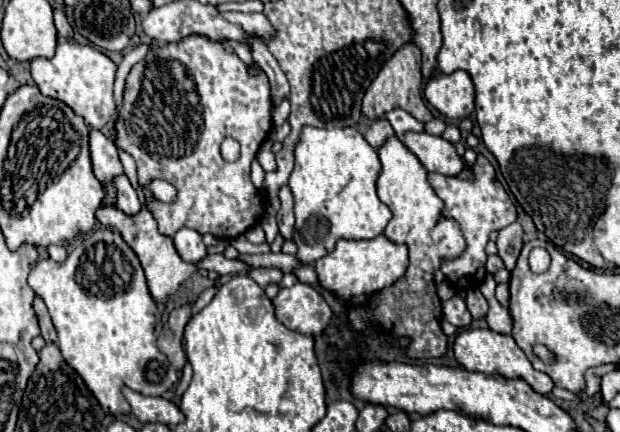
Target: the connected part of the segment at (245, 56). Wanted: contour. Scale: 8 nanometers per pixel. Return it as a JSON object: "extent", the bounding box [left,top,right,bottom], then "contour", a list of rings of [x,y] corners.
{"extent":[222,40,256,74],"contour":[[[222,40],[222,44],[228,46],[228,48],[232,48],[232,50],[236,52],[236,56],[238,56],[242,62],[246,62],[246,66],[250,68],[250,72],[256,74],[256,62],[252,60],[250,48],[248,48],[244,42],[238,42],[238,40]]]}

